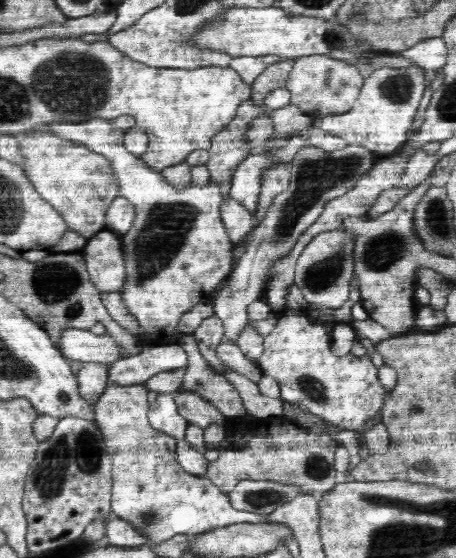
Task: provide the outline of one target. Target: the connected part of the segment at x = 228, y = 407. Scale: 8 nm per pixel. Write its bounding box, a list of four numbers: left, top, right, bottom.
[179,334,248,418]

